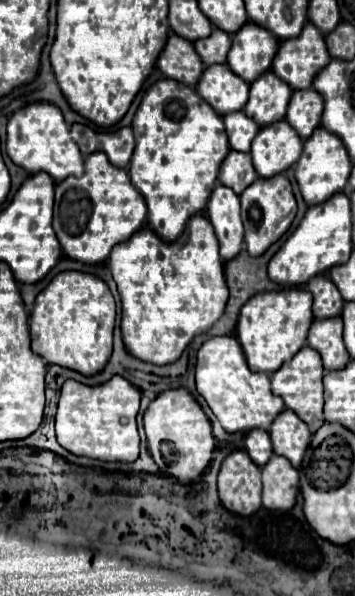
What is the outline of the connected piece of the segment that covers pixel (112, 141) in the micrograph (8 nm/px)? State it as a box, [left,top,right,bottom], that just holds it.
[70,124,134,168]

